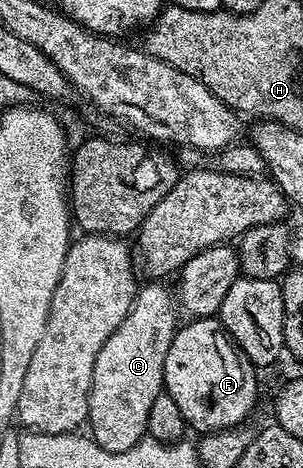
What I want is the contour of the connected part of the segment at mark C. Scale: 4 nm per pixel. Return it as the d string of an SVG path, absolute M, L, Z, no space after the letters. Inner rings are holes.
M145 284L137 291L137 299L127 312L123 324L111 332L107 344L99 348L99 356L95 356L95 372L91 376L91 392L89 393L88 429L94 442L107 452L127 452L127 448L135 448L147 434L147 415L151 412L151 403L155 396L163 393L165 377L163 364L167 360L167 348L171 348L171 340L177 335L179 325L179 307L174 295L165 284Z

